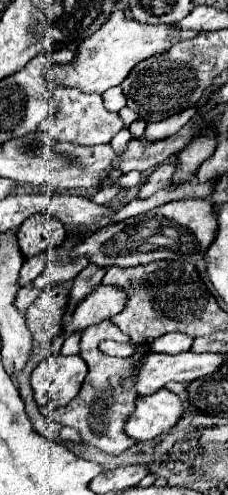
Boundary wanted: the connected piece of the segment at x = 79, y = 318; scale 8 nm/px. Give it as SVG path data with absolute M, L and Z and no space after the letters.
M99 285L89 297L85 297L73 311L71 321L65 325L63 335L73 335L77 331L83 331L91 325L97 325L105 319L111 319L111 315L119 313L125 305L125 291L119 291L111 285Z

